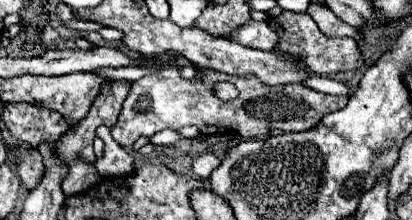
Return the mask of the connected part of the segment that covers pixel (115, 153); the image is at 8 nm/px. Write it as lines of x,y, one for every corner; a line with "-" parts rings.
99,127
97,133
105,143
103,159
95,161
97,171
103,177
109,177
109,179
115,179
115,177
131,173
133,171
133,155
129,155
121,145
115,143
115,139
111,137
111,131
107,127

